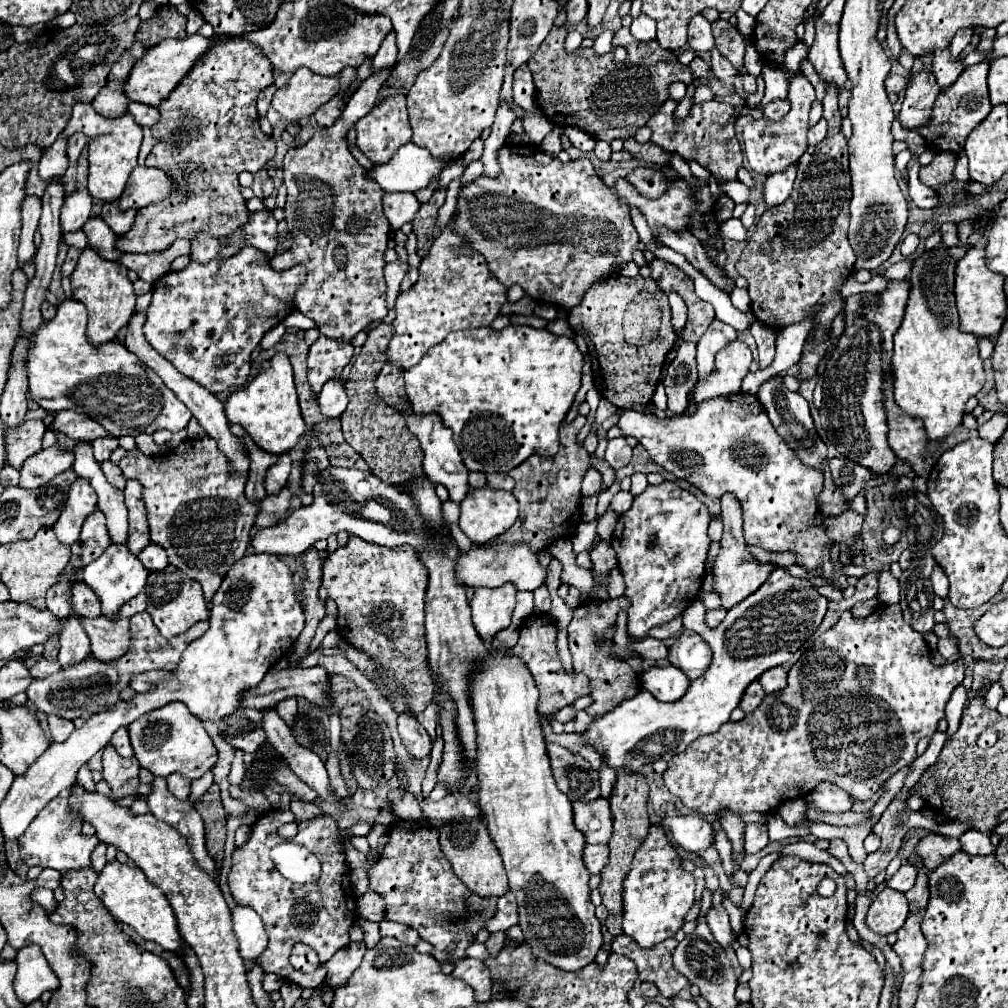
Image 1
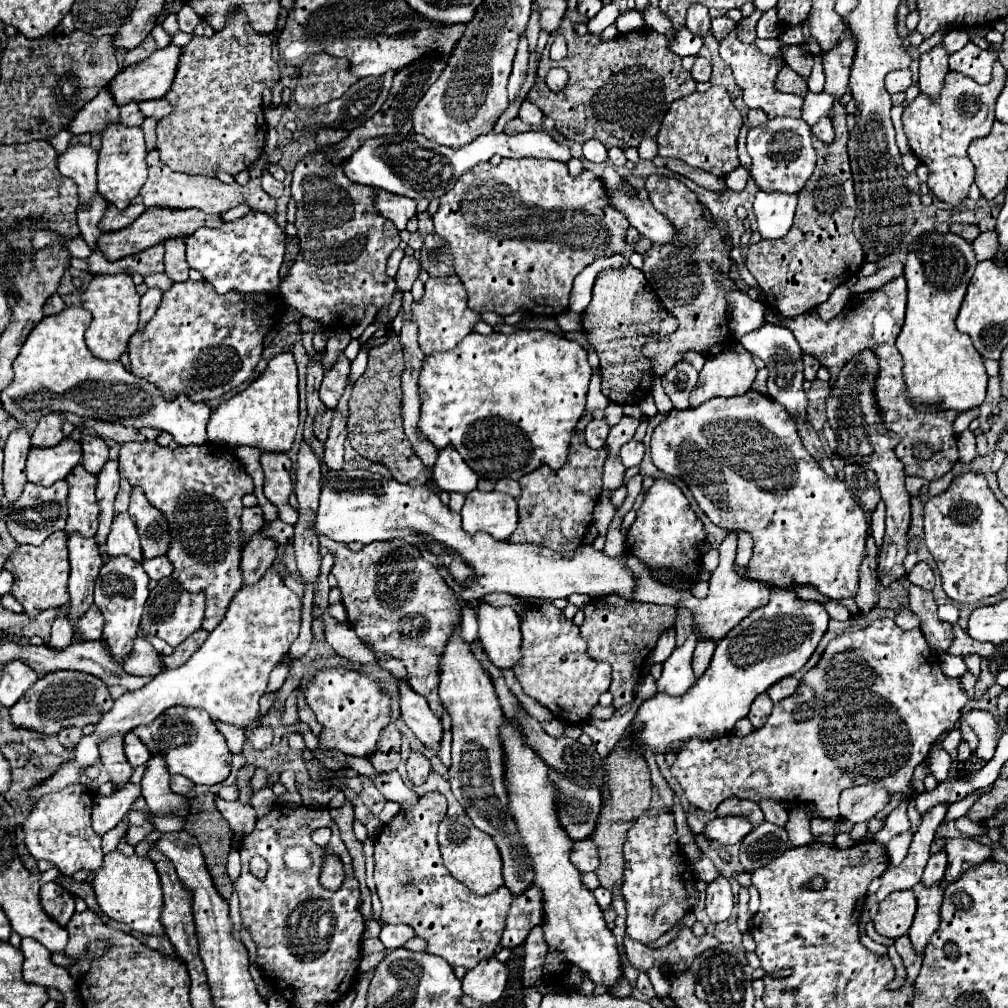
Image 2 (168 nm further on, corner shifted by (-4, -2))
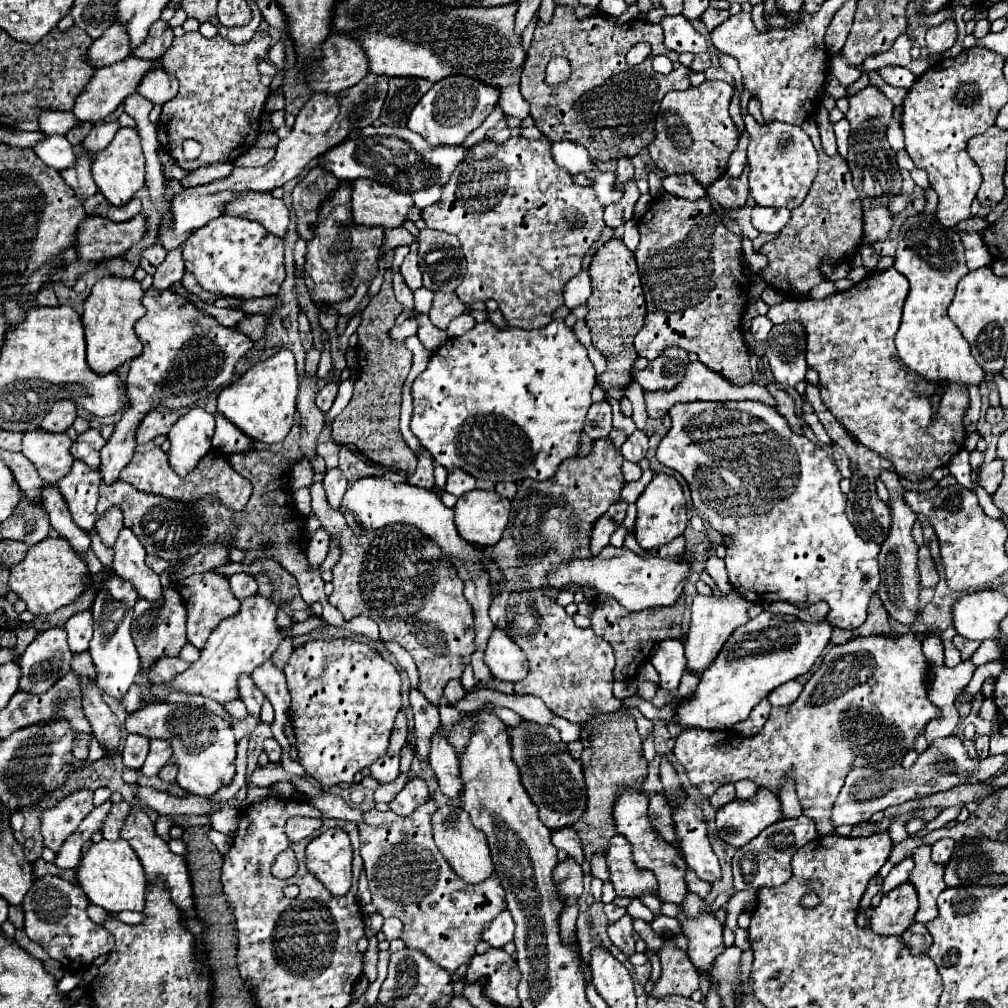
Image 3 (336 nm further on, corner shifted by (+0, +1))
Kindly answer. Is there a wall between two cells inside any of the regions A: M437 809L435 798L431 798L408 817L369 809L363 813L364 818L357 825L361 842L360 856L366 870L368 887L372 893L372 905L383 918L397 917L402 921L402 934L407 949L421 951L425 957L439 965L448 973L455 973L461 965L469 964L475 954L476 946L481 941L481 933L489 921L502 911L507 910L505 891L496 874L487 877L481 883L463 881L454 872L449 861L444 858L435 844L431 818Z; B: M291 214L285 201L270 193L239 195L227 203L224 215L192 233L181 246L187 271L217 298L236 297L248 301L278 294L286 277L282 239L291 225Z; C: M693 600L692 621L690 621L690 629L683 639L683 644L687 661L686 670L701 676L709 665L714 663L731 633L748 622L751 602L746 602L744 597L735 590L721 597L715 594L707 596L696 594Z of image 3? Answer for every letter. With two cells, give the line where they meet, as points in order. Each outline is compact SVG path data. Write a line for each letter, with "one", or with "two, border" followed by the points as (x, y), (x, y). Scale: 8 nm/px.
A: one
B: two, border (225, 214), (257, 220), (281, 240)
C: one

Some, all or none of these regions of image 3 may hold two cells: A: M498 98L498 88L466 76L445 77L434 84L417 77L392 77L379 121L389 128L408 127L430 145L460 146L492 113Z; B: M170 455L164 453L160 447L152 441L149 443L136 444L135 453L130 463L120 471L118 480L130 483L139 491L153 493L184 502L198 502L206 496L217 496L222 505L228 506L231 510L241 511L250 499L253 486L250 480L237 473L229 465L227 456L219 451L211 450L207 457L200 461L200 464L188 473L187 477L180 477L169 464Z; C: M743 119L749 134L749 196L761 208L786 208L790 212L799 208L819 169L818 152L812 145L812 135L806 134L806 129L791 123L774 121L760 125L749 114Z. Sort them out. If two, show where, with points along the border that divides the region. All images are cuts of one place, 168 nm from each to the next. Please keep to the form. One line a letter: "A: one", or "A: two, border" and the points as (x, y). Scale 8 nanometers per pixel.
A: two, border (433, 84), (411, 109), (405, 126)
B: one
C: one

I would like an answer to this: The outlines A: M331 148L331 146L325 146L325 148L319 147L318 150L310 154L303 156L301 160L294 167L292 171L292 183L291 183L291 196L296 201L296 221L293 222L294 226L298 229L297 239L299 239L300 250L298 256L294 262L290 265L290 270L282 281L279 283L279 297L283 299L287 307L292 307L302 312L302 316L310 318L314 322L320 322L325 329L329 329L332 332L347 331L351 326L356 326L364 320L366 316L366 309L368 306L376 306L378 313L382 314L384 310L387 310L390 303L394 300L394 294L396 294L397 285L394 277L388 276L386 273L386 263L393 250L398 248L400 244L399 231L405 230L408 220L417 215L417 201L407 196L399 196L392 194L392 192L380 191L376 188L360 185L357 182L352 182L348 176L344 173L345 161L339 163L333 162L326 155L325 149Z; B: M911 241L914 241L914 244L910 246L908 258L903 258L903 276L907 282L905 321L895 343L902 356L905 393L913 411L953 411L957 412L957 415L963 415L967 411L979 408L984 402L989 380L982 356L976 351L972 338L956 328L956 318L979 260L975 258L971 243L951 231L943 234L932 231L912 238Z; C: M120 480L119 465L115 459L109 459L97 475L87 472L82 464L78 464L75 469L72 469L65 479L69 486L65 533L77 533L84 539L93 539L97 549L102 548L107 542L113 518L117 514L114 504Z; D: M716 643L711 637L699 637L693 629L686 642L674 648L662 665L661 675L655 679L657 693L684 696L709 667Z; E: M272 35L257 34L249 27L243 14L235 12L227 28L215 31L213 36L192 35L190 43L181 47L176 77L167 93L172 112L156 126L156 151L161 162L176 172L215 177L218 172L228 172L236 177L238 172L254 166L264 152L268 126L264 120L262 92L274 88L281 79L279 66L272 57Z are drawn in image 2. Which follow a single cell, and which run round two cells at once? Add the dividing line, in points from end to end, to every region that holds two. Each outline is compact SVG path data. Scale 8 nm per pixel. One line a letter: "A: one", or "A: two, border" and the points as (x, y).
A: two, border (377, 190), (375, 196), (376, 209), (387, 217), (398, 231)
B: one
C: two, border (97, 475), (95, 495), (99, 514), (93, 538)
D: two, border (699, 637), (696, 640), (691, 660), (692, 671), (696, 677)
E: one

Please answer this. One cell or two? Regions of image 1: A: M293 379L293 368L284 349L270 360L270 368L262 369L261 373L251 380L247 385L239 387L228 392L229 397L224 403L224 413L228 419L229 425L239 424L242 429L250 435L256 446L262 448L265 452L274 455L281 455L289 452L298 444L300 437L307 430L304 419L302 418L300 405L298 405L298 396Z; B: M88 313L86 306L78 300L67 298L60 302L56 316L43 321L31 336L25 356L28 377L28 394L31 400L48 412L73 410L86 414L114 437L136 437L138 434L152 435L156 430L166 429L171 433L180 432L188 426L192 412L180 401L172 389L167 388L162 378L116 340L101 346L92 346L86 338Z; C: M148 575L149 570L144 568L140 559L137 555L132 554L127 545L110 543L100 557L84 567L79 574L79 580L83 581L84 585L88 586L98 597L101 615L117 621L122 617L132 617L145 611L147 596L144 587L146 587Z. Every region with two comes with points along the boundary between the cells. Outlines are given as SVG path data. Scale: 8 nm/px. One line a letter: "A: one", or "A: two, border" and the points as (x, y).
A: one
B: one
C: two, border (143, 591), (132, 597), (118, 611), (116, 614), (117, 618)

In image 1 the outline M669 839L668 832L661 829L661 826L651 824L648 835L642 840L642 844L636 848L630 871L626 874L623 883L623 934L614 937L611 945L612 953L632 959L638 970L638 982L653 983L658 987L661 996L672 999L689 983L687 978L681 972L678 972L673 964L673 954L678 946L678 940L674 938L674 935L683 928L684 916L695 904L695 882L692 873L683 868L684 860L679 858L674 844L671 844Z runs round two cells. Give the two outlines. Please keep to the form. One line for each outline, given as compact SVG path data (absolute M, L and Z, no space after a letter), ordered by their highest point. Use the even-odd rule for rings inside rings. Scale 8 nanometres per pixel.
M651 824L648 835L642 844L636 848L633 860L631 862L630 871L626 874L623 883L623 915L622 930L623 934L629 936L638 943L641 948L653 948L667 940L673 938L674 935L683 928L684 919L695 904L695 882L691 872L687 872L683 868L683 861L679 858L674 844L669 841L668 832L661 829L657 824Z
M619 934L611 945L612 953L632 959L638 970L638 982L653 983L661 996L672 999L687 987L687 978L673 964L673 954L678 946L676 938L669 938L653 948L645 949L626 934Z

